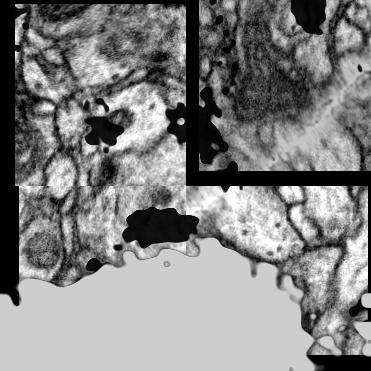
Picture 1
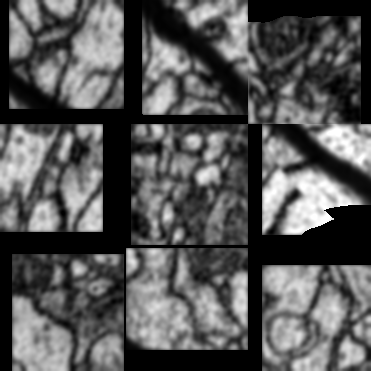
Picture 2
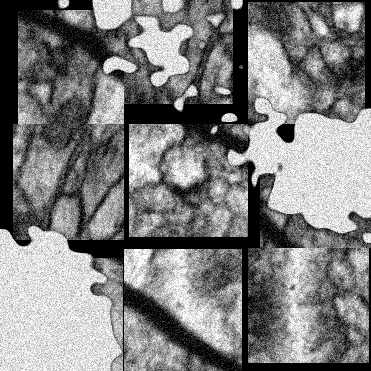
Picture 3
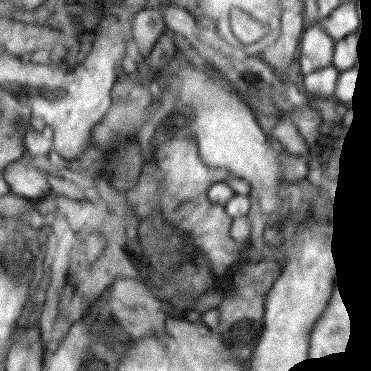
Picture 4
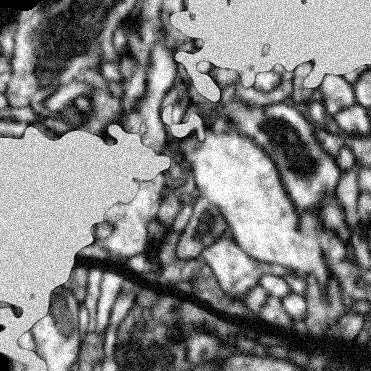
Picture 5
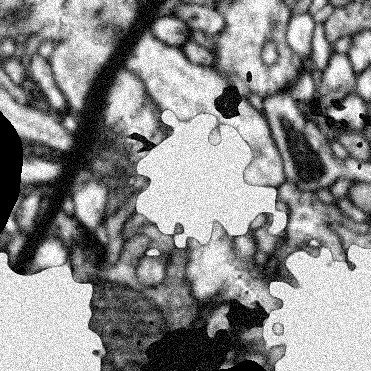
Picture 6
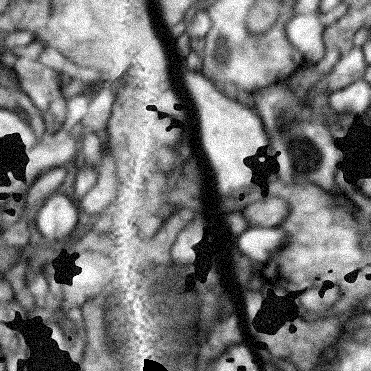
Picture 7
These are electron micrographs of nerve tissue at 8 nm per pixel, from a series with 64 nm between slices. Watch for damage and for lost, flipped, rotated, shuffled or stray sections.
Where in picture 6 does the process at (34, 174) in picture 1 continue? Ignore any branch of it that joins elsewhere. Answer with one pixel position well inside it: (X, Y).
(28, 209)

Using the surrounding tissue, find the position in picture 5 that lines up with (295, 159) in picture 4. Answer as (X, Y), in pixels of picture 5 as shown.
(332, 237)

